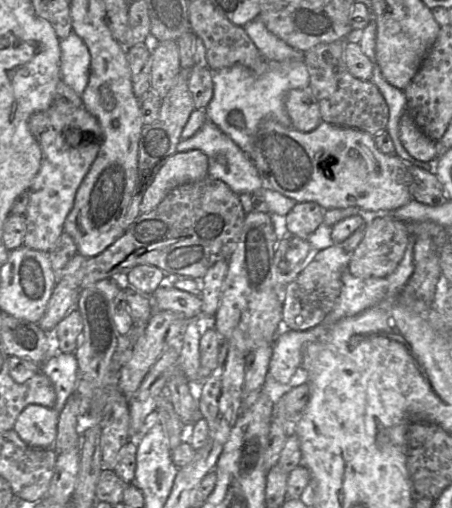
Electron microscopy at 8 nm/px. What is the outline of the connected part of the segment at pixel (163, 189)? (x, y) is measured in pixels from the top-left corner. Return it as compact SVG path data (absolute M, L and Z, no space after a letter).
M200 150L177 152L170 156L146 188L140 203L141 214L155 209L175 187L208 176L208 158Z

